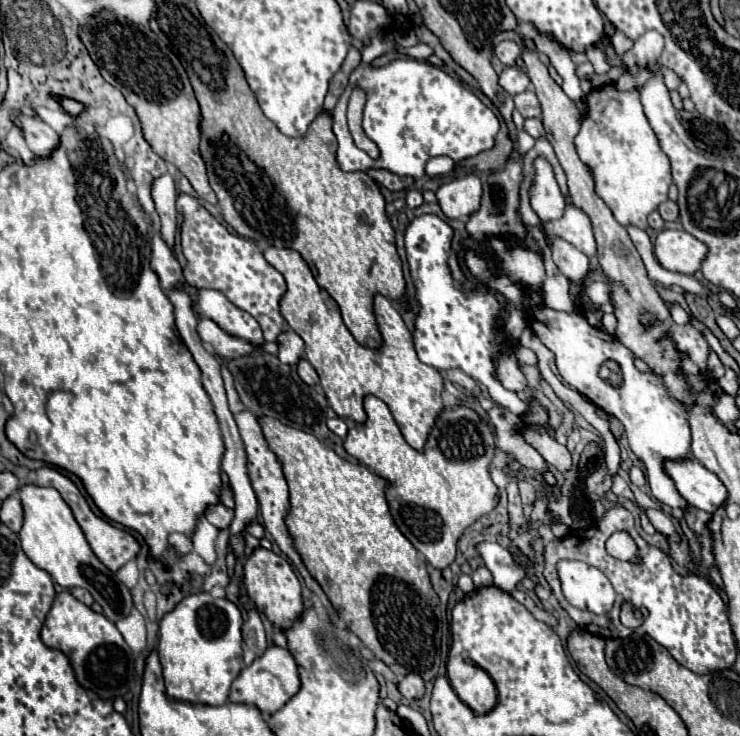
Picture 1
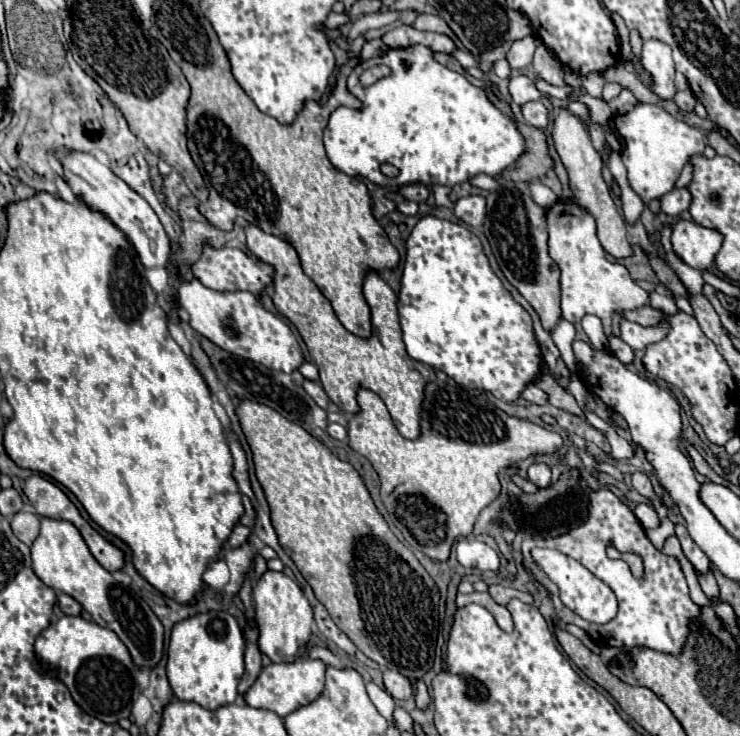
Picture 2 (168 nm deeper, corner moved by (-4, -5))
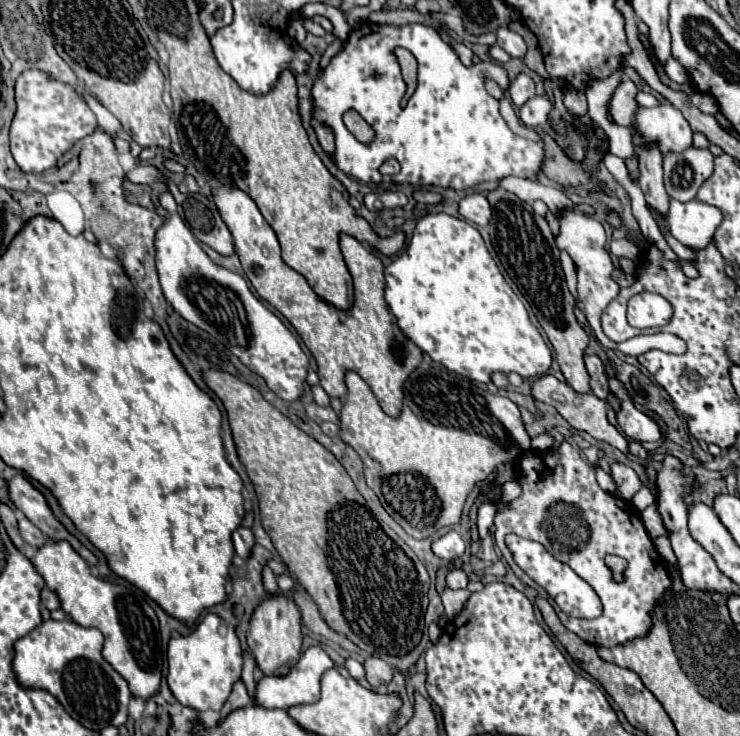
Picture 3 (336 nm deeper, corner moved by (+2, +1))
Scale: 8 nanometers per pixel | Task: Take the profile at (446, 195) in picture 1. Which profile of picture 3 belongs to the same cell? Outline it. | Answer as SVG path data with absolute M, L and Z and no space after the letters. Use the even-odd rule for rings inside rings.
M469 194L461 200L459 204L459 214L469 220L469 222L475 222L479 226L487 226L489 224L489 218L491 218L491 206L487 202L485 196L481 194Z

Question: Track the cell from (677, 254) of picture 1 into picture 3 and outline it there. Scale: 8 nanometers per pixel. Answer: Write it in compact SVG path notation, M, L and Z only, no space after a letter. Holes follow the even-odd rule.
M671 200L667 210L667 224L671 234L687 248L705 248L721 222L721 210L701 200Z

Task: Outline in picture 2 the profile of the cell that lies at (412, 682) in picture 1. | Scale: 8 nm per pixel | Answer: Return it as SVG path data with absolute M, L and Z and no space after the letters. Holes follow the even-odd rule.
M383 670L383 682L385 682L385 690L393 698L397 698L397 700L413 698L413 684L403 674L393 672L393 670Z

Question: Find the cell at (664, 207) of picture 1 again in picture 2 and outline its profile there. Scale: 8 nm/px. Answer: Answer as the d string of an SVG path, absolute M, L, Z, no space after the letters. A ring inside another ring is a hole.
M673 188L669 194L665 194L661 198L661 210L667 216L679 216L683 210L687 210L691 204L691 194L687 192L687 188Z

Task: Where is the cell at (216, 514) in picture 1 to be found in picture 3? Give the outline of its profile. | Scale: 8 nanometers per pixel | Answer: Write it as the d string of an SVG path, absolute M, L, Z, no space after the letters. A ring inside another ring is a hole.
M241 528L241 530L237 530L235 534L233 534L233 544L235 544L235 550L237 550L237 554L243 558L243 560L247 560L249 558L249 554L251 554L251 548L253 548L253 532L251 530L245 530L245 528Z

